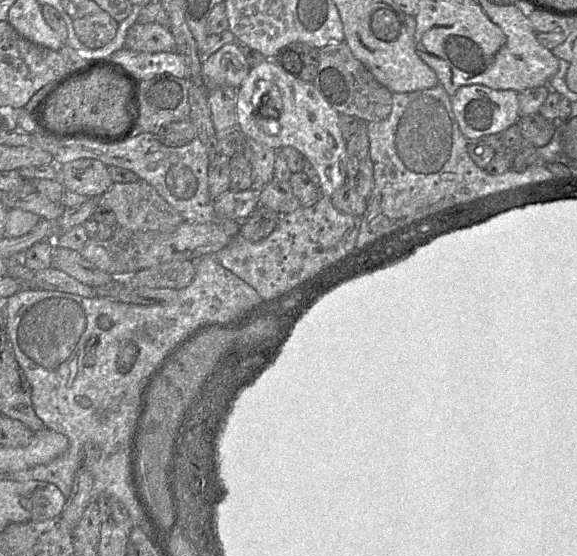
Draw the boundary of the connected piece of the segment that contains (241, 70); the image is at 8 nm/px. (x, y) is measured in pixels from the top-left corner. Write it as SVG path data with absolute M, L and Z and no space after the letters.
M237 41L222 46L202 60L201 72L207 90L216 87L239 88L251 67Z

